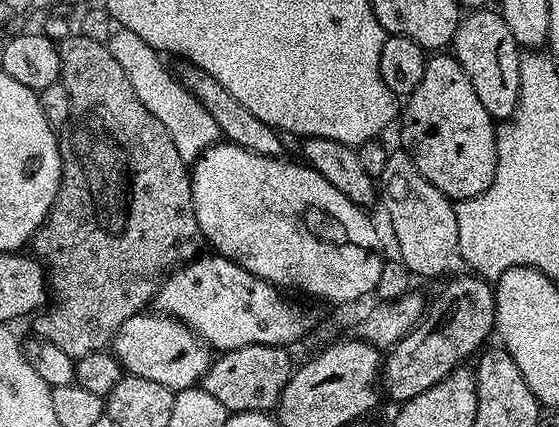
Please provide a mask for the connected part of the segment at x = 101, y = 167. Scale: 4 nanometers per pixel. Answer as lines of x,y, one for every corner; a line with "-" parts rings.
70,34
66,40
60,41
61,49
61,78
59,83
67,86
67,94
71,94
71,114
66,136
60,137
61,145
61,185
57,191
57,201
51,206
48,218
41,223
39,230
31,241
31,252
40,260
47,269
47,284
51,289
51,306
36,313
32,321
36,339
51,342
51,346
59,346
63,354
71,357
86,356
108,349
113,342
113,336
127,322
127,318
137,315
138,312
148,309
154,303
157,292
161,289
161,283
174,268
196,260
202,251
203,237
201,227
195,218
195,206
193,205
193,182
191,179
190,165
175,150
175,141
171,134
167,134
167,126
139,102
135,90
131,90
131,82
127,82
127,74
119,62
115,62
108,43
100,44
94,39
80,34

